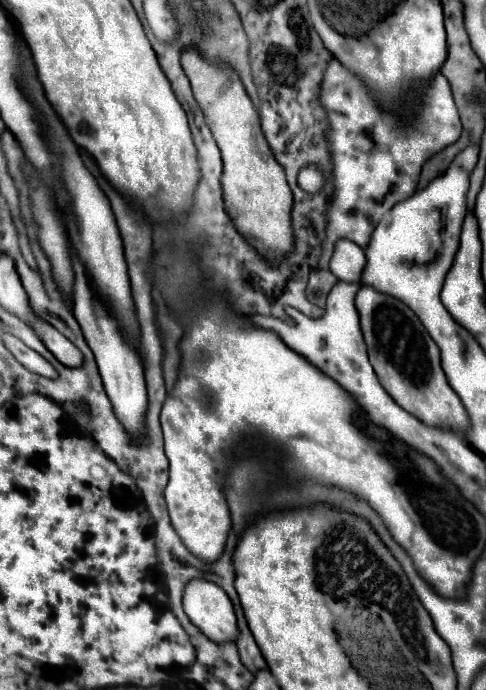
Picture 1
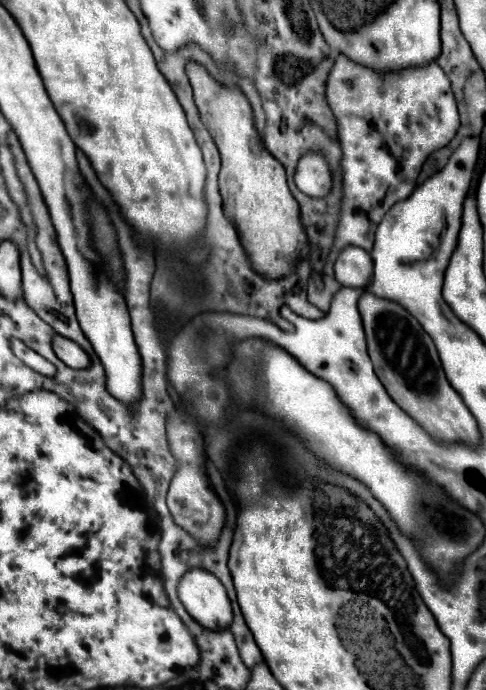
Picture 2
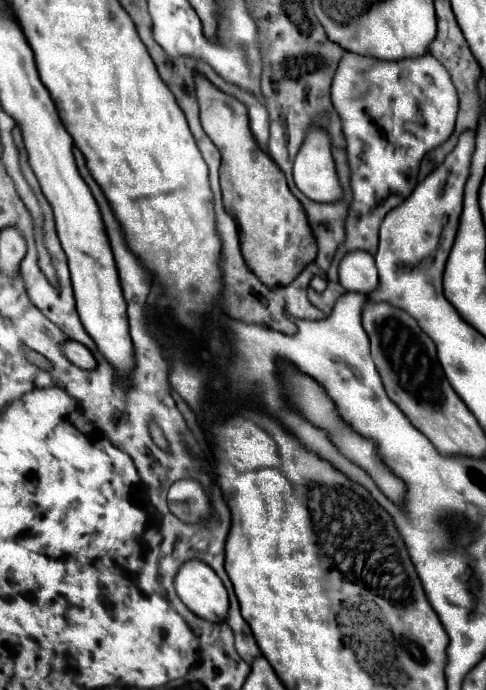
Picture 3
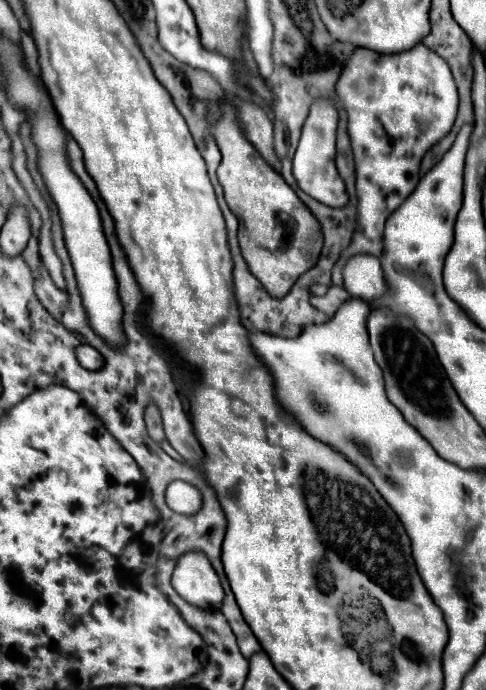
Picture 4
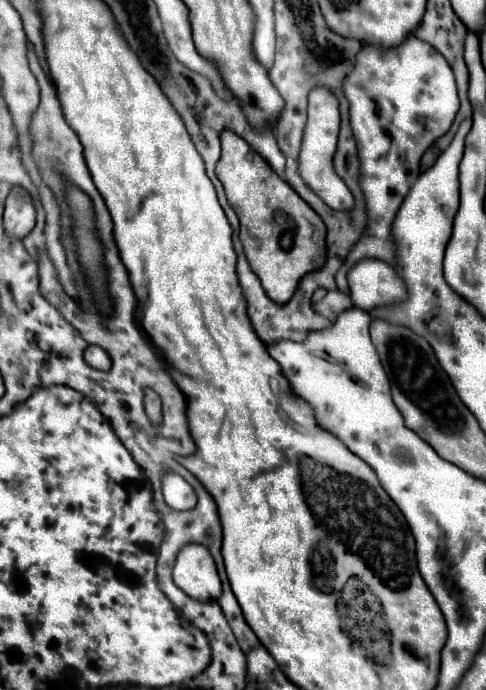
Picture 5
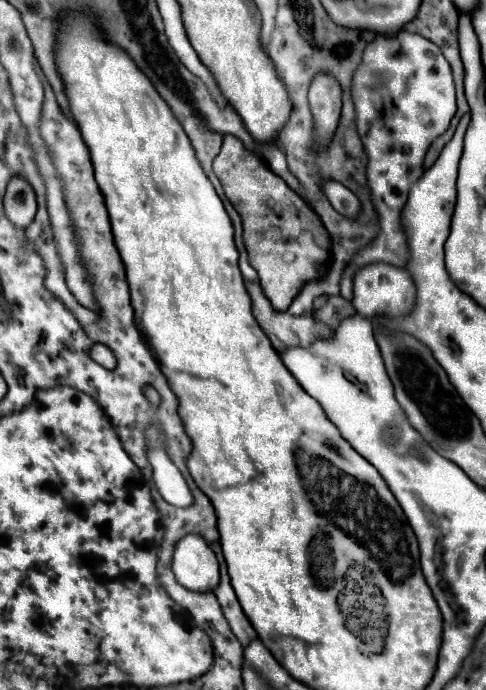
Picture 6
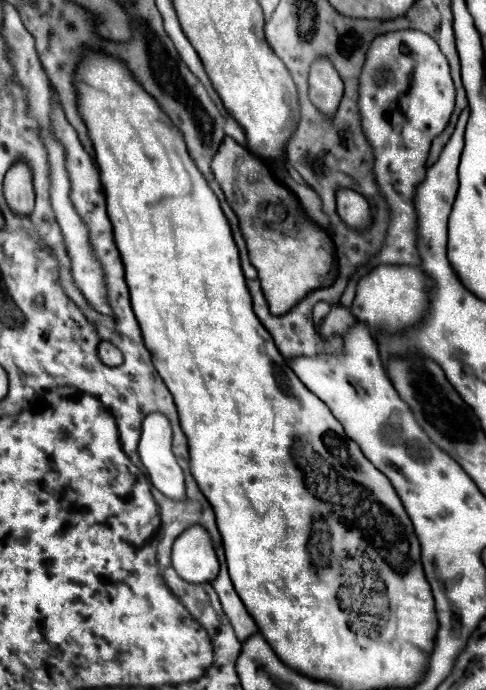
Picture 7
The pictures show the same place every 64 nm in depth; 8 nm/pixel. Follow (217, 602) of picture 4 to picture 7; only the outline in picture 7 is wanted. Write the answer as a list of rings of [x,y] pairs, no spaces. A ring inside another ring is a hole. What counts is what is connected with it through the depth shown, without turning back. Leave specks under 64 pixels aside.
[[[188,528],[188,532],[182,532],[172,548],[172,566],[188,584],[212,582],[220,564],[210,536],[202,528]]]

